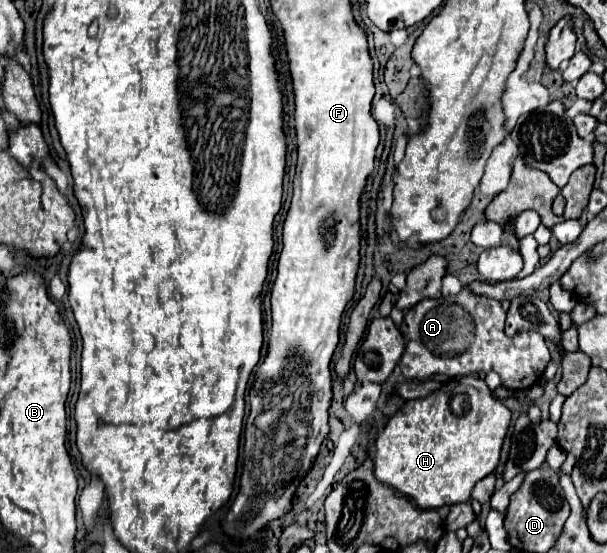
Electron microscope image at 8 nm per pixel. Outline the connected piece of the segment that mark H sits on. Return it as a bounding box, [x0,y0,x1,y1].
[374,376,512,510]

